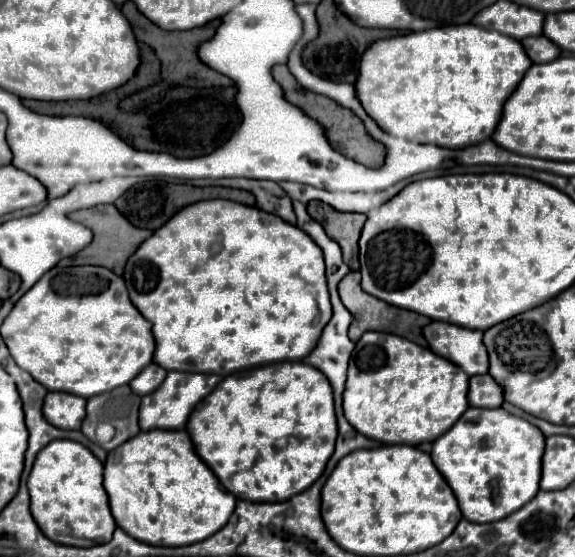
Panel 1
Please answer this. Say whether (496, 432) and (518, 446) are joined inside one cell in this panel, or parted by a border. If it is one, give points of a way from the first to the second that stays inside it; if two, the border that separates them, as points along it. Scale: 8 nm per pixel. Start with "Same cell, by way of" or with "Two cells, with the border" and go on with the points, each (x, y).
Same cell, by way of (510, 437)

